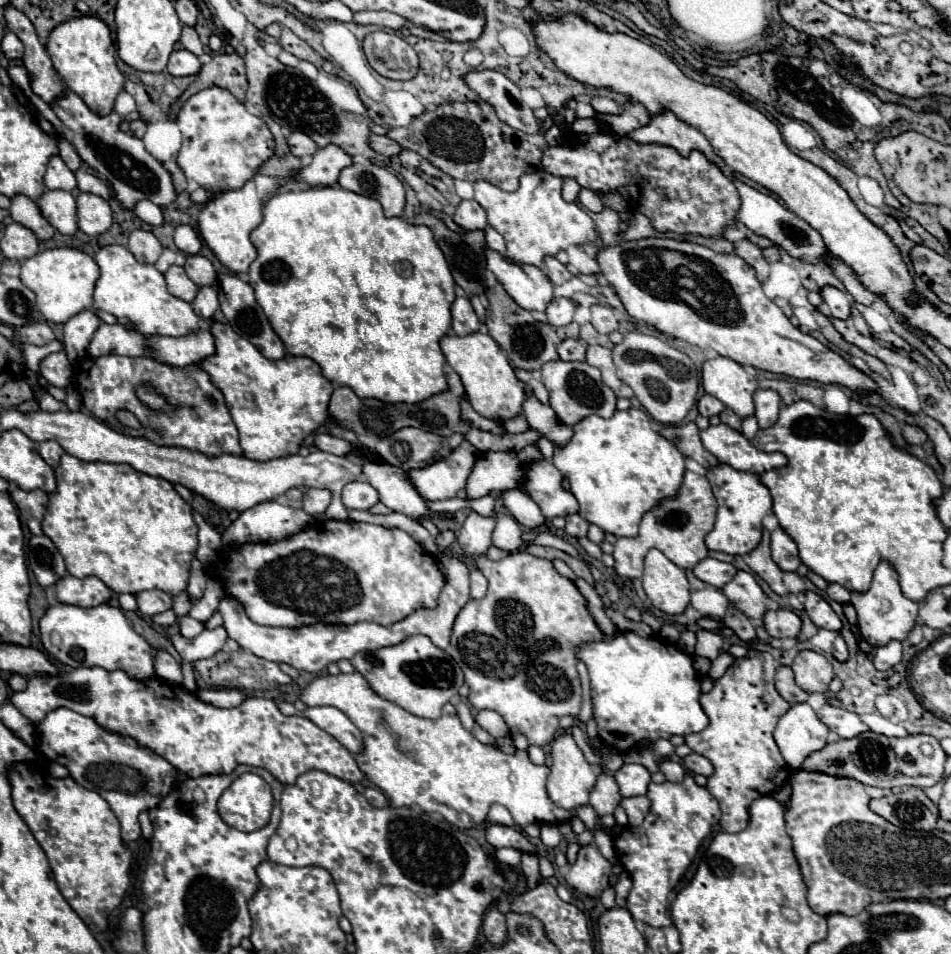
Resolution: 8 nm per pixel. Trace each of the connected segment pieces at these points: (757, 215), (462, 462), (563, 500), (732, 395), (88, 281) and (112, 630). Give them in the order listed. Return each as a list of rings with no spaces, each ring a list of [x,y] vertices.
[[[735,180],[735,186],[741,196],[741,208],[737,214],[737,220],[741,220],[749,230],[767,236],[773,240],[779,248],[787,250],[795,258],[807,258],[807,260],[823,260],[823,254],[827,254],[827,248],[823,244],[823,238],[817,230],[813,230],[805,220],[795,216],[787,206],[783,206],[779,200],[775,200],[769,194],[763,194],[739,180]]]
[[[463,440],[447,458],[425,468],[409,470],[407,474],[421,496],[429,500],[449,500],[467,486],[469,474],[481,456],[481,450]]]
[[[545,458],[533,460],[525,468],[527,480],[525,488],[529,496],[537,502],[545,518],[555,518],[555,516],[569,516],[579,510],[579,504],[575,496],[567,490],[563,490],[561,480],[563,474]]]
[[[725,356],[707,360],[701,378],[705,392],[719,398],[727,408],[737,412],[737,416],[745,418],[755,412],[753,394],[757,390],[757,380],[735,360]]]
[[[75,248],[43,250],[21,264],[21,280],[37,296],[37,308],[47,322],[67,322],[93,302],[93,284],[99,276],[97,262]]]
[[[69,604],[51,606],[39,622],[41,642],[45,650],[61,664],[71,668],[101,666],[105,670],[123,670],[135,680],[155,678],[153,648],[143,636],[139,636],[121,608],[111,604],[99,604],[95,608],[81,608]]]

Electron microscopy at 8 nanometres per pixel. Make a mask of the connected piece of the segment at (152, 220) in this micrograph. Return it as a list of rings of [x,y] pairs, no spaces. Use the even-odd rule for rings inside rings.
[[[141,200],[137,206],[135,206],[135,214],[147,222],[149,226],[163,226],[165,224],[165,214],[163,214],[163,208],[155,206],[153,202],[149,200]]]

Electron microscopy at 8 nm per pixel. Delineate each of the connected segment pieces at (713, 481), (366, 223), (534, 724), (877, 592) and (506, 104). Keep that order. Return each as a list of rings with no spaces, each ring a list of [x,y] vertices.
[[[717,464],[713,468],[707,468],[705,476],[717,498],[717,520],[715,520],[715,528],[705,538],[707,548],[733,554],[733,556],[737,554],[743,556],[751,552],[761,540],[763,518],[773,512],[773,498],[769,488],[759,480],[757,474],[739,472],[729,464]]]
[[[315,186],[309,190],[299,192],[283,192],[273,198],[269,198],[263,206],[263,222],[251,232],[251,240],[259,252],[257,260],[249,268],[249,284],[255,290],[257,302],[261,304],[263,312],[269,316],[269,322],[273,324],[273,330],[283,340],[285,348],[293,356],[309,356],[315,360],[323,376],[335,384],[345,384],[353,388],[353,392],[361,398],[377,398],[383,402],[423,402],[435,394],[441,394],[449,388],[445,380],[445,356],[441,352],[439,340],[449,332],[451,328],[451,304],[455,302],[455,280],[451,276],[449,264],[437,246],[433,232],[427,226],[409,224],[403,218],[387,218],[383,214],[381,204],[375,198],[361,196],[349,190],[343,190],[341,186]]]
[[[513,552],[497,562],[479,556],[477,568],[489,580],[487,596],[481,600],[469,600],[461,608],[447,652],[457,660],[465,674],[465,682],[471,688],[469,702],[473,708],[499,712],[509,728],[517,728],[531,744],[543,746],[555,738],[561,716],[579,714],[581,682],[575,650],[581,642],[601,640],[603,632],[597,628],[593,616],[589,616],[585,598],[575,584],[559,576],[549,560],[537,558],[529,552]]]
[[[881,560],[873,574],[871,588],[867,592],[851,592],[851,604],[857,610],[859,628],[863,638],[871,646],[885,646],[889,640],[905,640],[907,634],[915,628],[919,620],[919,606],[913,600],[907,600],[899,586],[899,574],[891,562]]]
[[[471,70],[463,76],[465,84],[479,96],[481,102],[489,104],[495,108],[497,116],[509,124],[511,128],[517,128],[517,130],[523,130],[525,134],[537,134],[539,132],[539,124],[537,124],[537,118],[533,116],[533,110],[521,100],[521,94],[519,94],[519,88],[501,72],[497,70]]]

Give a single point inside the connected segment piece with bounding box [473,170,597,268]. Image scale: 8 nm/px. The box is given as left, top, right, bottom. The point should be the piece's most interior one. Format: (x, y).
(535, 221)

